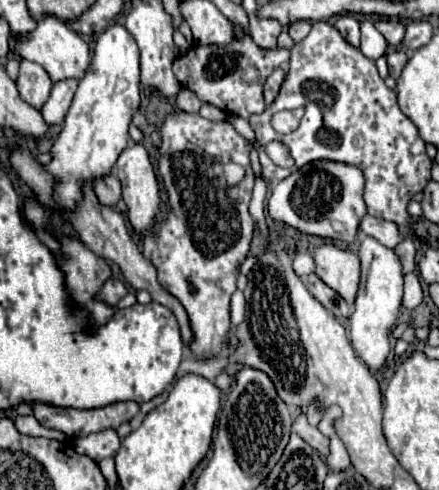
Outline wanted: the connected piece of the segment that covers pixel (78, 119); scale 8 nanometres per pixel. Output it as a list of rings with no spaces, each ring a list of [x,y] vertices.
[[[120,22],[108,26],[96,40],[90,68],[78,82],[64,128],[52,146],[54,160],[46,166],[56,176],[54,196],[62,208],[74,208],[82,196],[80,184],[106,176],[128,146],[128,126],[134,110],[140,106],[138,66],[138,46],[132,34]]]

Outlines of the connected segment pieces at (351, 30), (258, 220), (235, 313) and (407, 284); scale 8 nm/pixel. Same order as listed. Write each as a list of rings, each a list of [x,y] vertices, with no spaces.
[[[350,14],[340,16],[336,22],[336,28],[352,46],[360,46],[360,22],[354,16]]]
[[[256,177],[251,201],[249,204],[249,211],[262,235],[266,238],[269,235],[264,214],[264,206],[267,199],[267,194],[267,183],[264,177]]]
[[[236,290],[232,294],[232,302],[230,302],[230,316],[232,316],[232,324],[238,326],[242,320],[244,320],[244,294],[240,290]]]
[[[416,272],[404,274],[404,290],[406,290],[406,296],[404,296],[402,304],[406,308],[416,308],[422,302],[422,286],[420,286]]]

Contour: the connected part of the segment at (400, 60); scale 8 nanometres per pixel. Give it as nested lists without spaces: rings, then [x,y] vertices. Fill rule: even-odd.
[[[394,50],[394,52],[390,52],[386,58],[388,58],[390,76],[392,76],[392,78],[398,78],[400,72],[402,72],[402,68],[404,68],[404,64],[408,62],[408,56],[406,56],[402,50]]]

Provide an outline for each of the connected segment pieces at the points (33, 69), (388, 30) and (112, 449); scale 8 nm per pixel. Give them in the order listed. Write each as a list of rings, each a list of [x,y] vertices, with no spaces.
[[[20,60],[20,76],[16,80],[16,86],[20,98],[30,106],[34,106],[36,110],[40,110],[48,100],[48,92],[52,90],[52,80],[40,64],[32,60]]]
[[[378,20],[374,26],[386,38],[386,42],[390,46],[402,44],[402,38],[404,38],[404,32],[406,32],[404,22],[400,22],[400,20]]]
[[[108,428],[108,430],[100,430],[94,434],[88,434],[84,438],[78,438],[74,442],[74,448],[78,454],[84,454],[88,458],[92,458],[94,462],[100,462],[102,458],[114,456],[120,448],[120,436],[116,434],[116,430]]]

